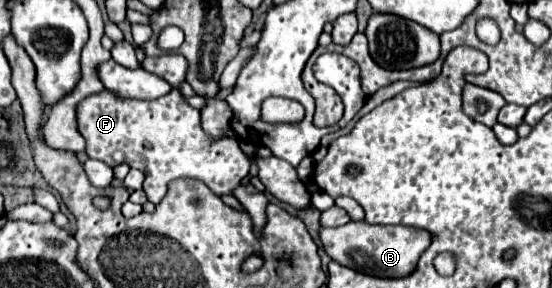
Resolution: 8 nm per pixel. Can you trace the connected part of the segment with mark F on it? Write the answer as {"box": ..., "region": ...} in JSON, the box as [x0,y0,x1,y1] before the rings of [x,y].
{"box":[77,54,249,204],"region":[[[163,54],[157,58],[145,58],[141,62],[141,66],[147,71],[151,71],[157,76],[161,76],[163,80],[167,80],[173,88],[167,96],[157,98],[153,102],[137,102],[137,100],[121,100],[115,98],[109,92],[99,92],[93,94],[89,98],[85,98],[85,102],[81,102],[77,106],[77,122],[79,122],[79,130],[87,140],[87,156],[101,160],[109,166],[117,166],[121,162],[129,164],[131,168],[137,168],[145,174],[145,182],[143,182],[143,190],[147,199],[159,204],[162,198],[167,194],[167,184],[175,178],[195,178],[205,182],[217,196],[221,194],[231,194],[231,190],[247,176],[249,172],[249,158],[243,154],[239,142],[235,138],[221,138],[221,140],[213,140],[209,138],[203,130],[201,130],[200,110],[193,108],[187,104],[185,96],[179,92],[179,84],[185,80],[185,72],[187,72],[187,62],[185,58],[181,58],[181,54]]]}

